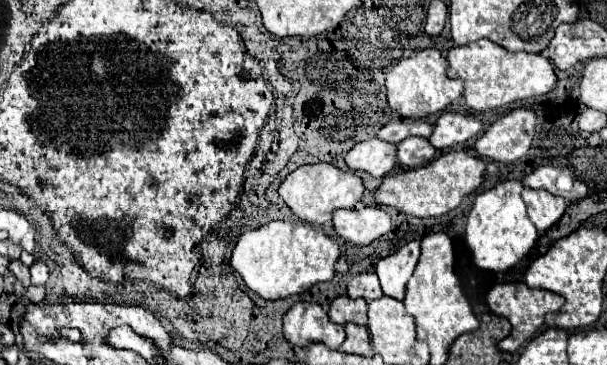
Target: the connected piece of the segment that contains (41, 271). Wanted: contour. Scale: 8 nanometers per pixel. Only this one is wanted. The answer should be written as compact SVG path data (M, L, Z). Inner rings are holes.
M34 263L30 267L32 271L32 285L44 285L48 279L48 267L44 263Z

